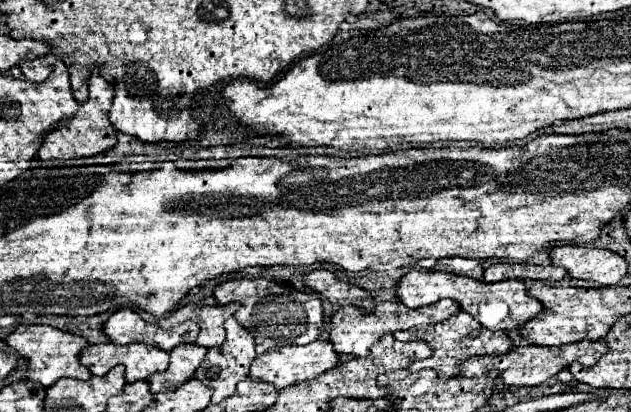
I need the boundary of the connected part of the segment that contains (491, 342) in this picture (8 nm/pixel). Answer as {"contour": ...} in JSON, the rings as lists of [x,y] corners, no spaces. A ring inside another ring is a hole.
{"contour":[[[459,311],[455,317],[435,323],[435,325],[423,325],[423,327],[413,327],[407,331],[395,331],[393,333],[395,339],[401,341],[425,341],[431,349],[433,355],[425,361],[417,361],[417,365],[411,365],[411,371],[419,371],[419,369],[439,369],[441,377],[455,377],[457,375],[457,367],[461,361],[473,357],[473,355],[503,355],[511,349],[511,341],[503,331],[489,331],[485,327],[481,327],[469,313]]]}

